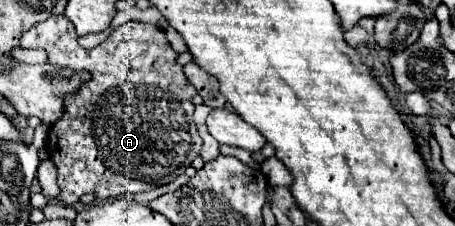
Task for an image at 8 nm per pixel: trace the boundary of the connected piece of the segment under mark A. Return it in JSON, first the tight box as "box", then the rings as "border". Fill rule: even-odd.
{"box":[21,16,203,206],"border":[[[51,16],[23,34],[21,48],[43,48],[49,54],[49,62],[57,68],[91,72],[91,80],[85,82],[77,94],[65,96],[65,114],[49,130],[47,138],[49,156],[59,172],[57,184],[61,188],[61,202],[67,206],[79,202],[87,192],[93,192],[101,200],[149,192],[179,178],[199,156],[203,140],[193,122],[195,106],[191,102],[197,90],[185,78],[183,66],[177,64],[177,54],[169,46],[161,28],[131,20],[115,28],[103,44],[85,50],[77,42],[71,20],[65,16]]]}

